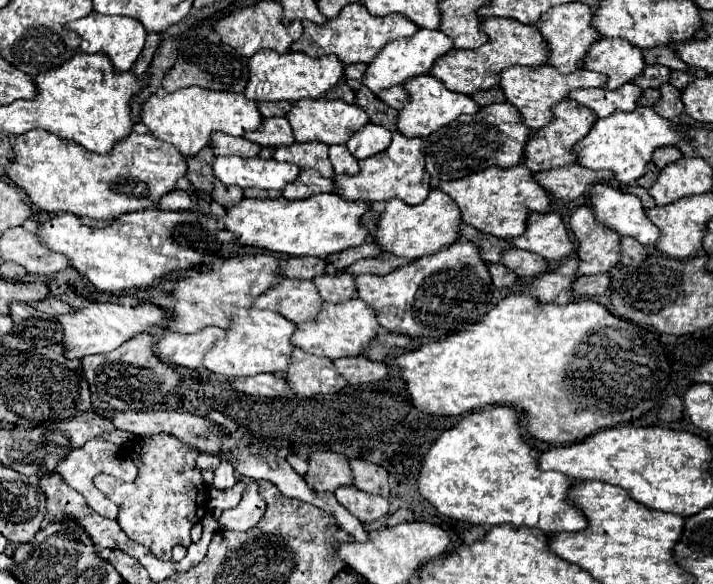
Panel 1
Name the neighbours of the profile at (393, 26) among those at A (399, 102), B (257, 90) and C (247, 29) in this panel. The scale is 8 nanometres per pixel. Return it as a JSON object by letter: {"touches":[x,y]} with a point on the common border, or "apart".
{"A":"apart","B":{"touches":[320,56]},"C":{"touches":[300,37]}}

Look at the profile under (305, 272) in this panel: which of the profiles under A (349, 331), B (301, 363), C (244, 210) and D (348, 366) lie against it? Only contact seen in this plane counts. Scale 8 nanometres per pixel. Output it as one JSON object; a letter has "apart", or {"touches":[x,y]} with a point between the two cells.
{"A":"apart","B":"apart","C":{"touches":[308,255]},"D":"apart"}

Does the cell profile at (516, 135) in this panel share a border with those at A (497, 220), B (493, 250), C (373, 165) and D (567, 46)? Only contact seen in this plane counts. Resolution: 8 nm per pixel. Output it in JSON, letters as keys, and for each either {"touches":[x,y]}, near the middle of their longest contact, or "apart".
{"A":{"touches":[479,170]},"B":"apart","C":{"touches":[425,162]},"D":"apart"}

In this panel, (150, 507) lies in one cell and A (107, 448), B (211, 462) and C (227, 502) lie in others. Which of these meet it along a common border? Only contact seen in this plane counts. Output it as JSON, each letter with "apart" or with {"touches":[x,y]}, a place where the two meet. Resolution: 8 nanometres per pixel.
{"A":{"touches":[116,478]},"B":{"touches":[196,462]},"C":{"touches":[206,500]}}

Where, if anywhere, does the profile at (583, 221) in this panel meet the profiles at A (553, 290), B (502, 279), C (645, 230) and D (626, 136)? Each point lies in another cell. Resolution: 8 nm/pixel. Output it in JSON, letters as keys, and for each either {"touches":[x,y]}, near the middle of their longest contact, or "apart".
{"A":{"touches":[578,263]},"B":"apart","C":{"touches":[603,225]},"D":"apart"}

